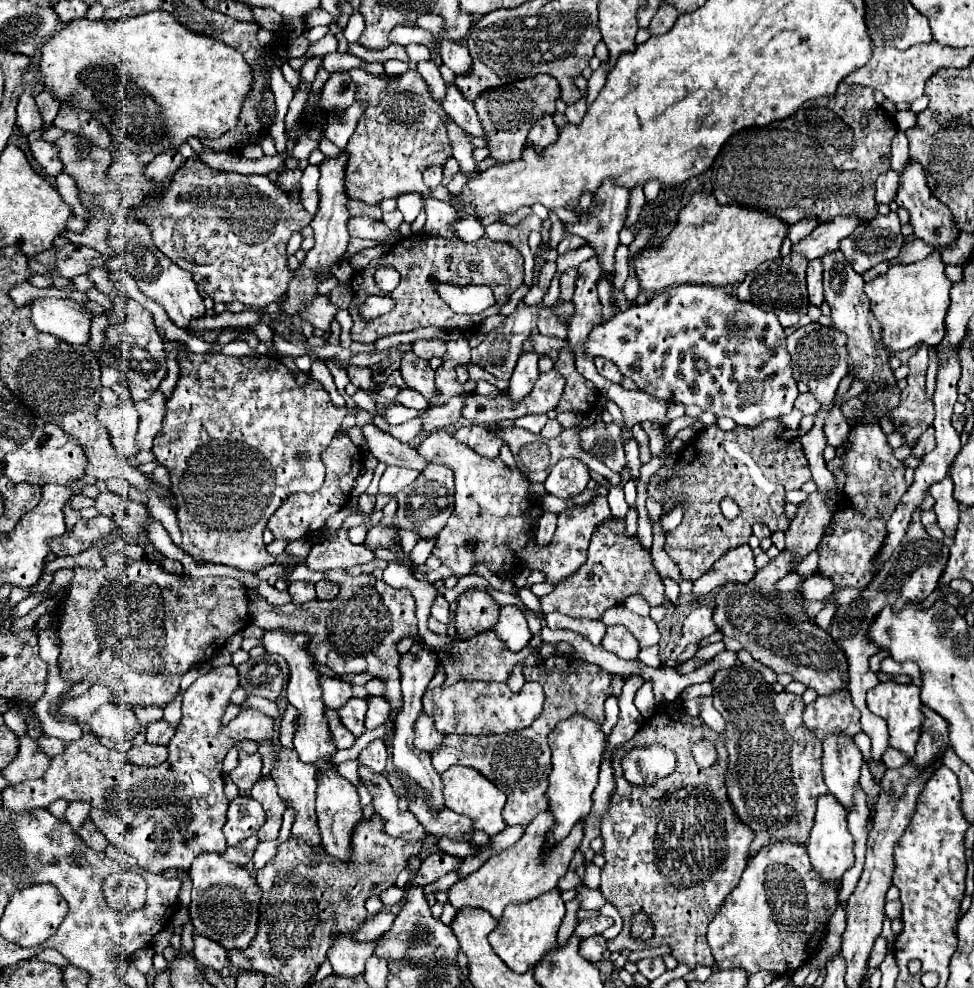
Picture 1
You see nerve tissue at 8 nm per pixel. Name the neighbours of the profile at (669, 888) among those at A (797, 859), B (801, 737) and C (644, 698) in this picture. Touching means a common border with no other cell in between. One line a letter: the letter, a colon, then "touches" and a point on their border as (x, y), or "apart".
A: touches (719, 907)
B: touches (738, 815)
C: touches (653, 713)

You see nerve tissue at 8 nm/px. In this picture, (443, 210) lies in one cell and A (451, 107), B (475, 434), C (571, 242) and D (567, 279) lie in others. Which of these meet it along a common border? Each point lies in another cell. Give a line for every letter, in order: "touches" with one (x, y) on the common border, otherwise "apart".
A: apart
B: apart
C: apart
D: apart

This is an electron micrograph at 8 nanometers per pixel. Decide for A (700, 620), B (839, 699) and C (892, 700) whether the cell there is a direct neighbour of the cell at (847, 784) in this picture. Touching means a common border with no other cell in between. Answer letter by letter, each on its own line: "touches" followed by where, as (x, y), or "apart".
A: apart
B: touches (839, 734)
C: apart

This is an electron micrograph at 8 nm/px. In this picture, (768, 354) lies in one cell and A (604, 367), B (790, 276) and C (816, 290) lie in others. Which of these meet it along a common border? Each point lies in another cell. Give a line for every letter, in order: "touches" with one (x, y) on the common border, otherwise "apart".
A: touches (612, 362)
B: touches (759, 307)
C: apart

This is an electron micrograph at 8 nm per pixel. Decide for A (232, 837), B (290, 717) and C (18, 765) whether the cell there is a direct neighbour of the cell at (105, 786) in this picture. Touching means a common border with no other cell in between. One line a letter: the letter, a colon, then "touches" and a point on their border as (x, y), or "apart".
A: touches (224, 823)
B: touches (276, 728)
C: touches (33, 778)

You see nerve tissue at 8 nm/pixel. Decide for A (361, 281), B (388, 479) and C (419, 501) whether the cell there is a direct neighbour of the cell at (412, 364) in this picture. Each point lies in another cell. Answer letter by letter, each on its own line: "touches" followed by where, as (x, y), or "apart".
A: apart
B: apart
C: apart

